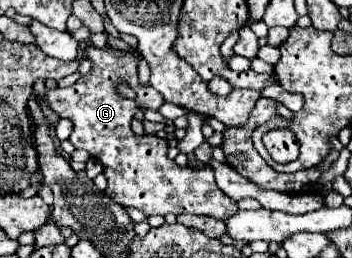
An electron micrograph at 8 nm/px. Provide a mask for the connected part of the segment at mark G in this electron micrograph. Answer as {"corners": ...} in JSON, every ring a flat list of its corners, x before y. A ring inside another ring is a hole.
{"corners":[[88,47,86,57,92,61,92,71,80,77,72,87,48,89,46,101,60,115,74,123,70,141,74,147,86,149,104,167,108,179,106,195,122,205,140,209,144,215,208,215,214,219,226,219,238,213,236,201,218,189,214,173,210,167,194,171,190,167,180,167,168,159,168,140,152,135,136,135,130,129,130,121,136,113,136,105,142,109,158,109,164,103,163,97,153,87,142,87,136,75,136,57,112,47,96,49],[116,81,126,81,130,89,136,91,136,99,122,97,114,85],[148,167,166,167,168,171,148,171]]}

